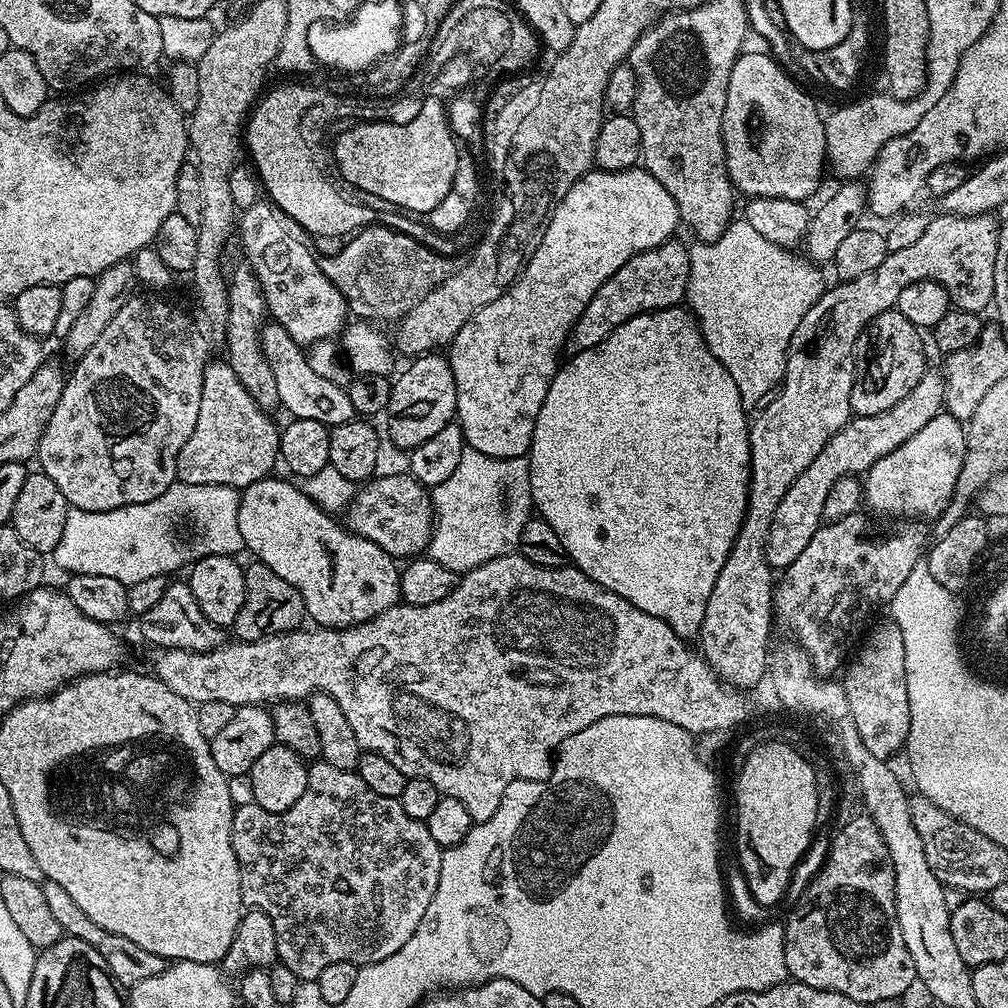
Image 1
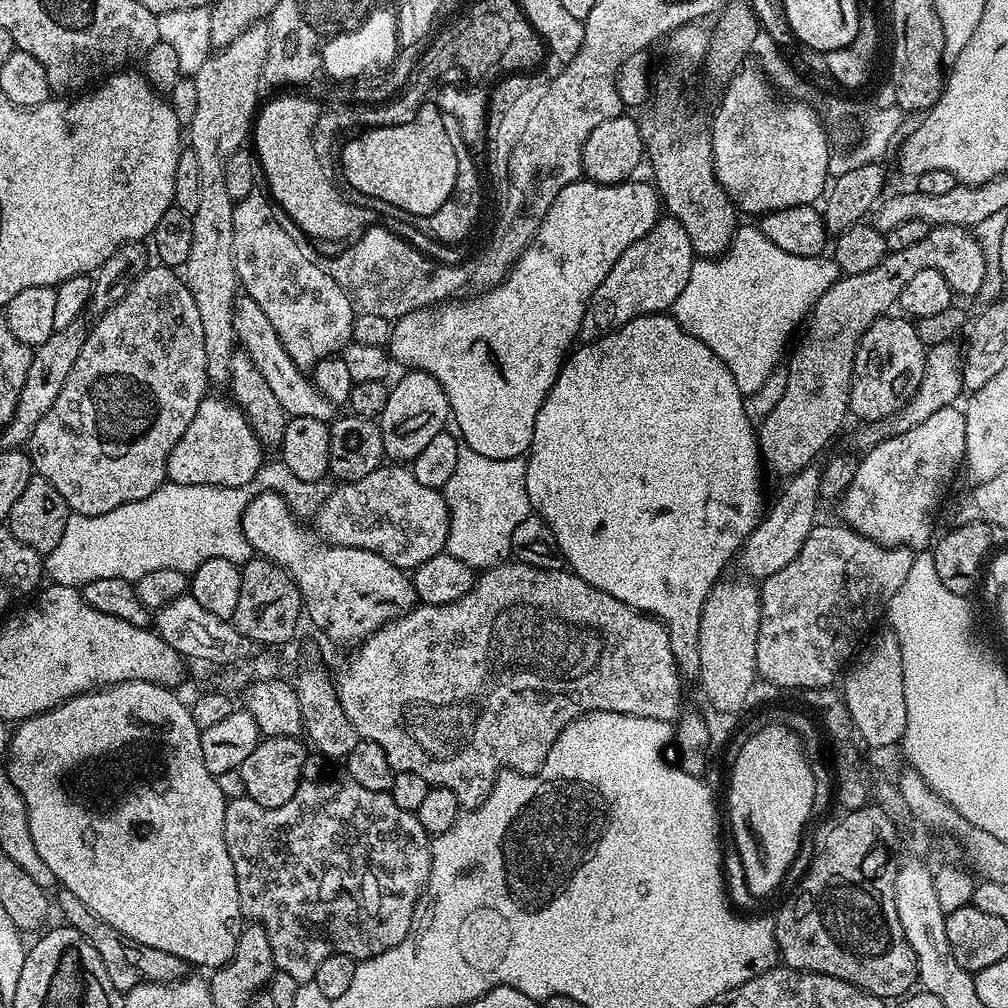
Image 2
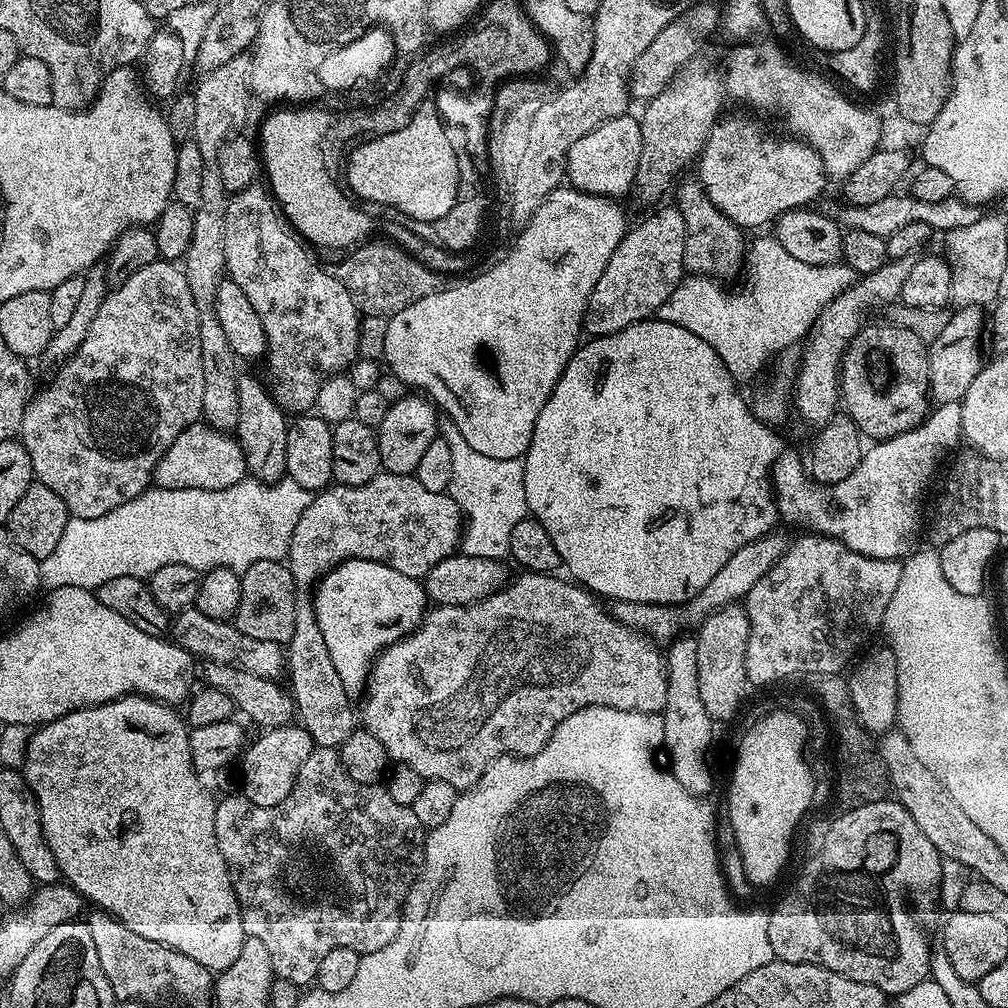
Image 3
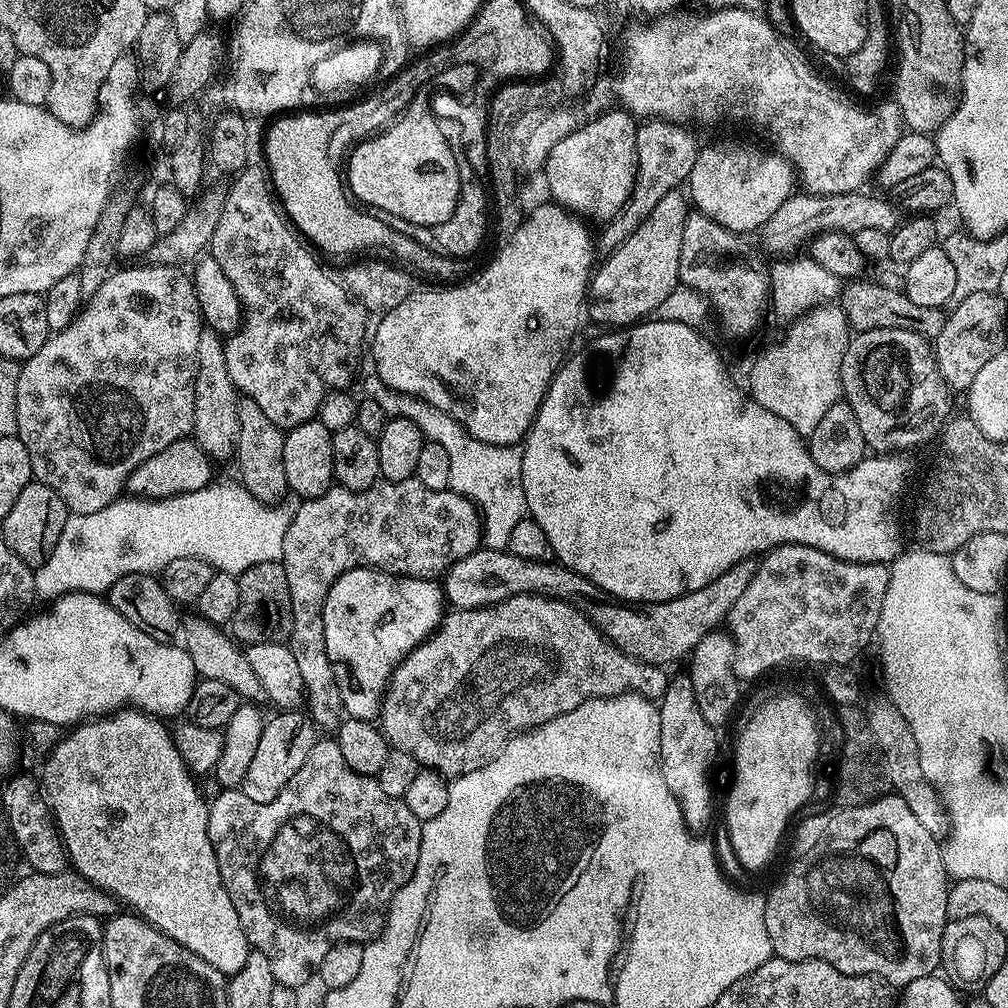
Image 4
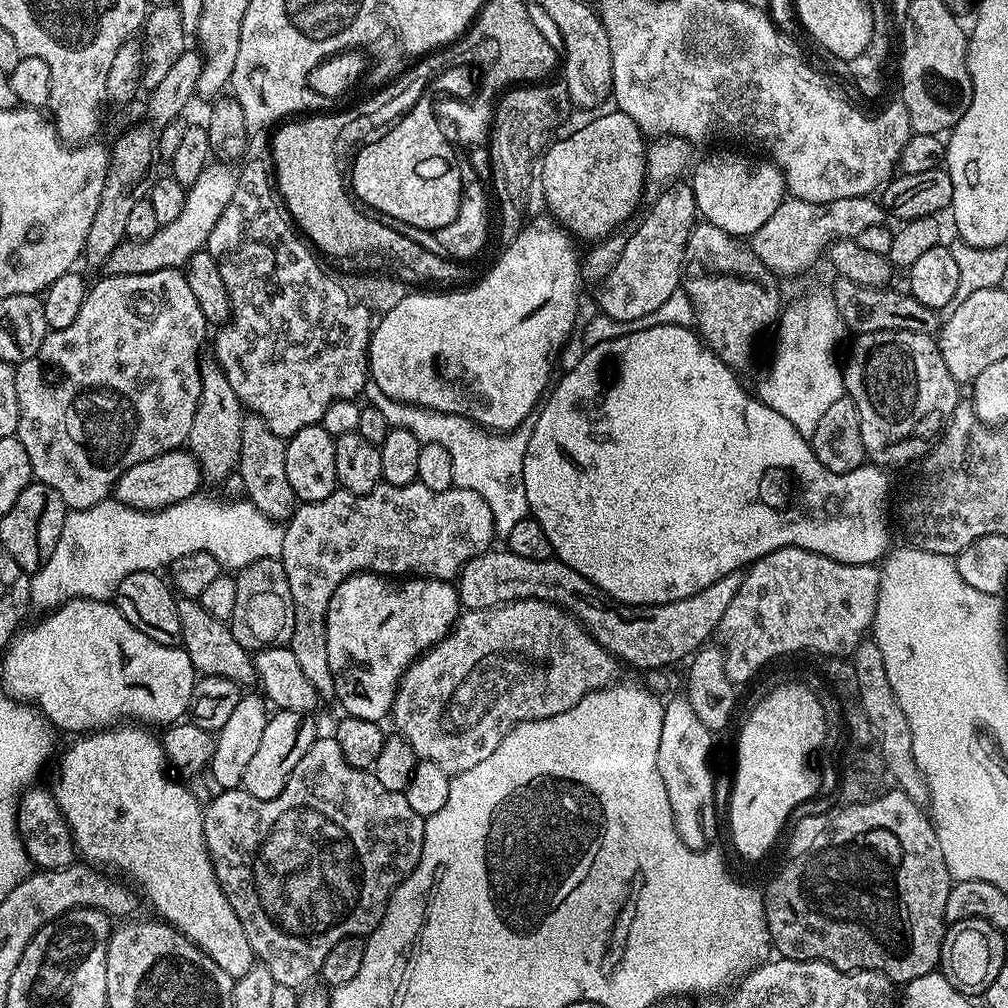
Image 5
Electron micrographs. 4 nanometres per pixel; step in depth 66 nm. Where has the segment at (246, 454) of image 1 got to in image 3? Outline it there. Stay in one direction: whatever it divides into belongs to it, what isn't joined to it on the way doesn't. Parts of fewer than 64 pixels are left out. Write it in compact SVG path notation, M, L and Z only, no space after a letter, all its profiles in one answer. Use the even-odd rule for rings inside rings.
M197 422L170 442L166 454L156 463L152 478L155 487L166 490L226 490L226 486L245 479L247 472L244 452L235 435L211 428L207 422Z

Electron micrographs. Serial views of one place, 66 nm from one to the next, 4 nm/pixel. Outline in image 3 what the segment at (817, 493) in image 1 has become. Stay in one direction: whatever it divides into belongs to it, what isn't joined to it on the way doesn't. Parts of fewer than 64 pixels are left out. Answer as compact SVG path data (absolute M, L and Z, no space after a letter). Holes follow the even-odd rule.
M956 308L950 323L936 341L928 348L928 391L937 405L946 402L961 402L970 384L982 367L980 339L986 336L986 316L976 309ZM769 534L742 546L742 550L738 550L734 558L730 558L730 562L726 562L726 566L722 566L722 570L718 570L718 574L714 574L714 578L710 578L710 582L706 582L706 586L698 590L695 598L683 607L674 604L635 604L617 600L610 608L612 616L626 627L633 628L635 632L650 637L657 645L667 645L685 631L684 623L699 626L719 608L743 601L754 586L754 582L758 582L758 578L762 578L762 574L766 574L766 570L770 570L770 566L774 566L778 558L782 558L786 549L786 540L776 535Z

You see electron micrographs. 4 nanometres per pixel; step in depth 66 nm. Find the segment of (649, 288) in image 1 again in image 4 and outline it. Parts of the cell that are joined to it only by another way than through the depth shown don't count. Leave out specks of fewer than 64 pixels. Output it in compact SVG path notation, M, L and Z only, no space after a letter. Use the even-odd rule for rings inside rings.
M683 191L666 194L666 198L654 206L650 218L646 218L646 222L642 222L642 226L638 226L638 230L618 246L618 250L603 257L604 265L602 260L590 281L587 319L605 324L605 329L619 330L641 323L655 314L682 280L682 230L689 211L690 204Z

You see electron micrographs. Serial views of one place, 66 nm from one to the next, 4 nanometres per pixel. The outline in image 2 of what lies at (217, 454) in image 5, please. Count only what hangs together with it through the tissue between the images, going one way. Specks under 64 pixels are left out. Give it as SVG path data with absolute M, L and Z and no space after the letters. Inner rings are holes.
M261 22L250 26L246 34L238 34L234 42L230 42L219 50L208 55L202 68L192 76L195 89L198 92L198 106L192 124L187 125L186 136L192 139L190 151L194 158L198 158L199 191L201 200L198 202L198 210L194 210L192 225L194 226L194 238L190 245L190 258L186 258L182 269L184 285L194 294L194 303L198 306L198 315L202 321L202 343L206 345L206 374L209 385L227 385L230 378L230 362L232 354L237 347L236 331L232 322L232 310L236 305L238 295L238 281L236 267L234 266L234 202L230 193L226 191L226 162L228 156L241 151L245 147L244 139L249 139L254 128L254 117L258 111L260 100L260 88L262 89L262 77L264 74L264 62L266 54L270 50L270 38L268 37L268 25Z

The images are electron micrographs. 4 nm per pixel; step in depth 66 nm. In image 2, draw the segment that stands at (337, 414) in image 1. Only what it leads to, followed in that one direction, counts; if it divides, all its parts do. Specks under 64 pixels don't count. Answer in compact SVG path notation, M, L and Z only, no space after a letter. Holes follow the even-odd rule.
M243 294L237 295L236 305L232 310L232 322L239 347L250 358L250 362L254 362L254 366L258 366L262 378L266 378L270 390L278 397L278 403L289 417L318 418L328 422L337 415L337 405L331 404L317 390L316 383L306 375L305 369L299 368L294 362L294 358L290 358L290 354L286 354L286 350L282 346L282 338L278 338L274 325L270 323L270 318L266 318L266 313L262 311L262 306L258 306L258 302L254 302L249 296Z

